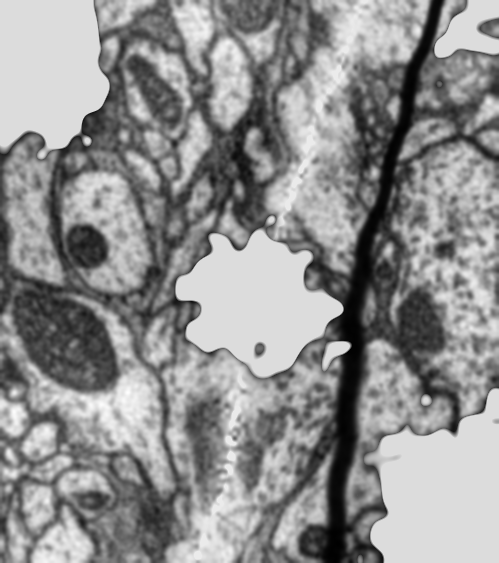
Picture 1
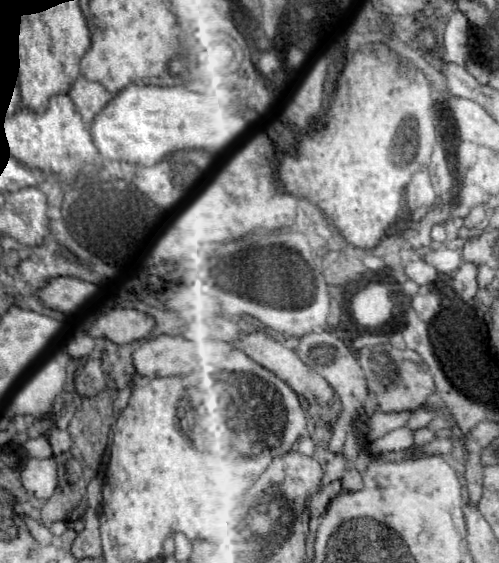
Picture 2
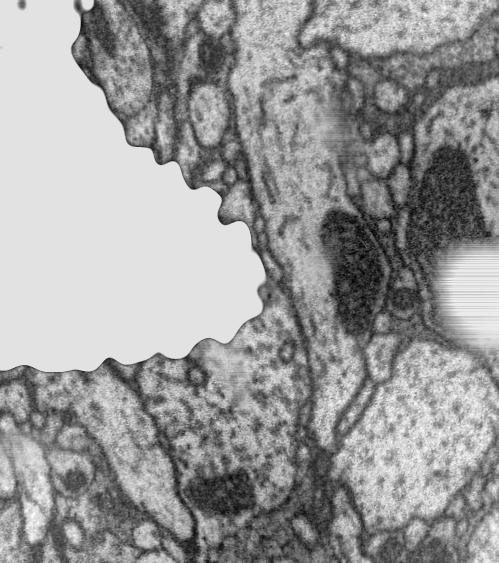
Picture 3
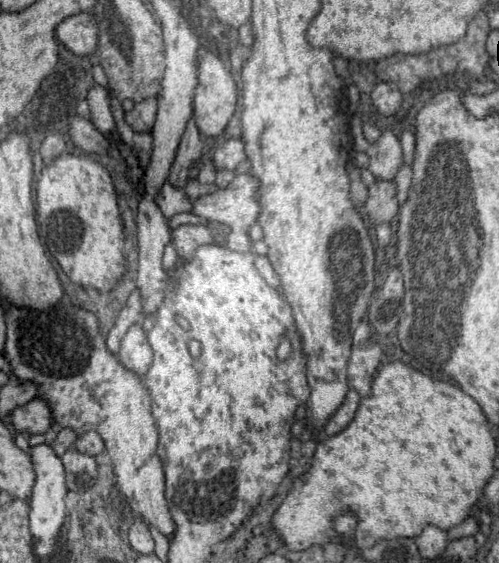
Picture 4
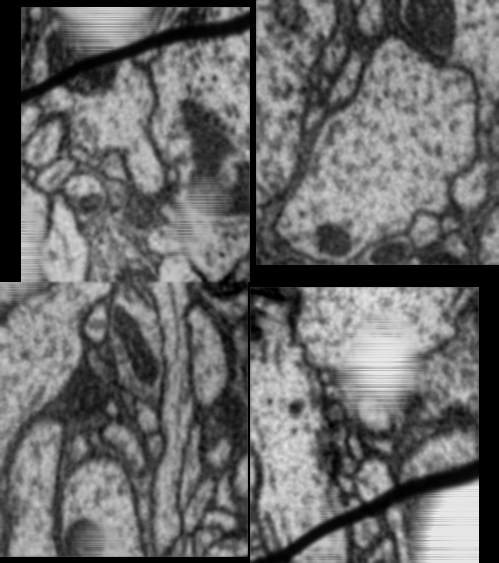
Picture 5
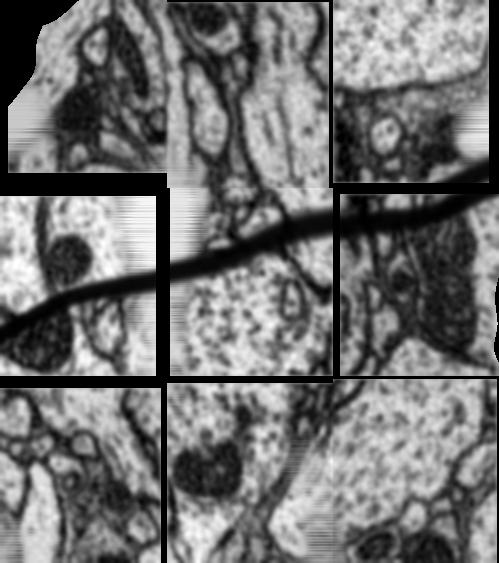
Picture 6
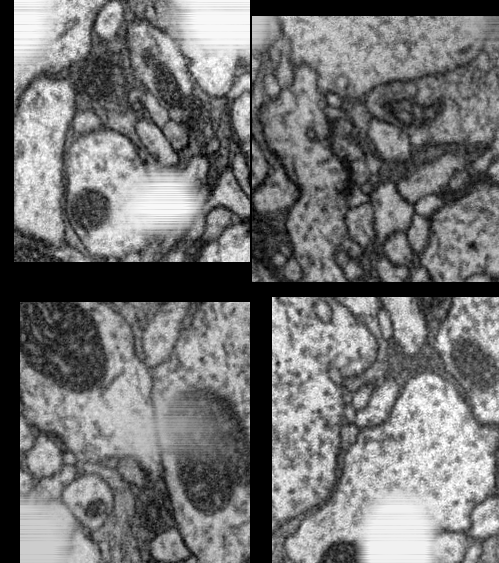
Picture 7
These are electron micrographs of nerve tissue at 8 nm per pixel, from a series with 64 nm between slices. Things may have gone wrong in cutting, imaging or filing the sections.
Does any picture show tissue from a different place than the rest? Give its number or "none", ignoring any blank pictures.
2

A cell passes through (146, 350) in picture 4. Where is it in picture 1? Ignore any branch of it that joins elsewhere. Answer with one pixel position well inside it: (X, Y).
(157, 350)

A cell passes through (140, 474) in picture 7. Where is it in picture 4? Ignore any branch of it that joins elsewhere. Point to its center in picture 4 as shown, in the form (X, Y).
(90, 444)

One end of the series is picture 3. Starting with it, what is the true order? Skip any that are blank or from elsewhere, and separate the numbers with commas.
3, 4, 6, 5, 1, 7

